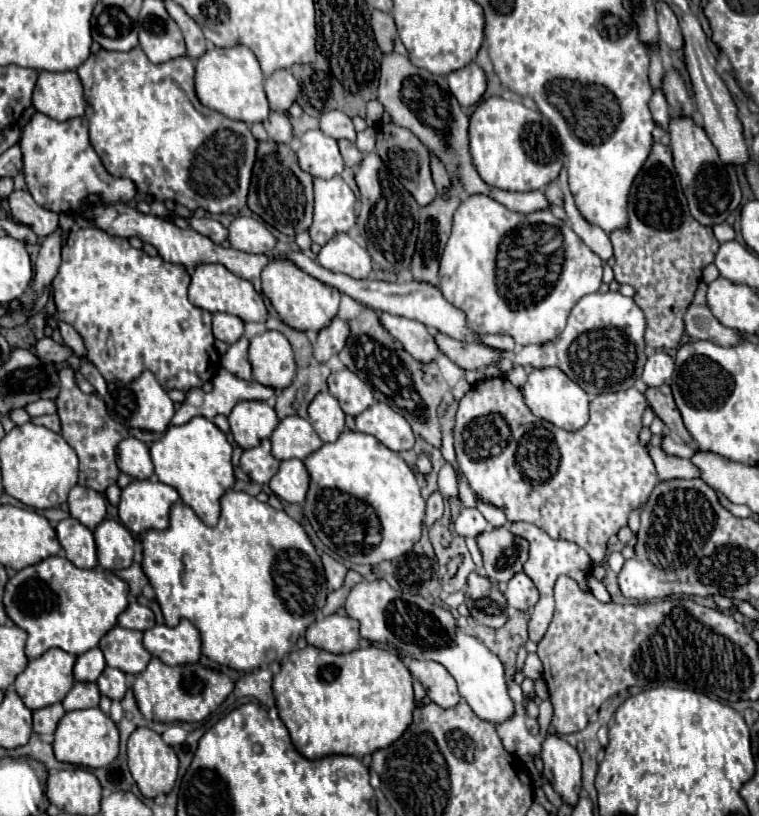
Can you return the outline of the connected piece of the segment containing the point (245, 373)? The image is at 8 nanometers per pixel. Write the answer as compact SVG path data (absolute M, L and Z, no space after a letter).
M242 337L234 345L228 347L228 351L222 355L222 367L234 373L240 379L252 379L252 367L248 361L248 339Z

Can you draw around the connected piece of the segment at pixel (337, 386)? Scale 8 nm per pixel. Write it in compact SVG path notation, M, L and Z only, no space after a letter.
M348 369L340 373L332 373L328 377L328 387L330 387L330 393L338 399L346 415L358 417L374 403L370 387L366 387L366 383L362 383L362 379L358 379L358 375L354 375Z

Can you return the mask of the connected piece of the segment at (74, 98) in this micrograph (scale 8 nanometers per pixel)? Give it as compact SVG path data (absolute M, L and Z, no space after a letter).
M40 71L38 83L34 87L32 105L36 111L56 121L82 117L84 95L82 95L82 83L76 71L64 71L64 73Z

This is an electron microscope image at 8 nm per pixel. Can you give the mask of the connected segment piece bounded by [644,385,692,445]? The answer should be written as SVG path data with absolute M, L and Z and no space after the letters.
M662 385L662 387L648 387L644 397L648 399L648 405L650 409L666 423L666 427L676 433L684 443L692 443L692 437L690 433L686 431L684 423L682 423L682 417L680 417L680 411L676 409L676 403L672 399L672 393L670 393L670 385Z

